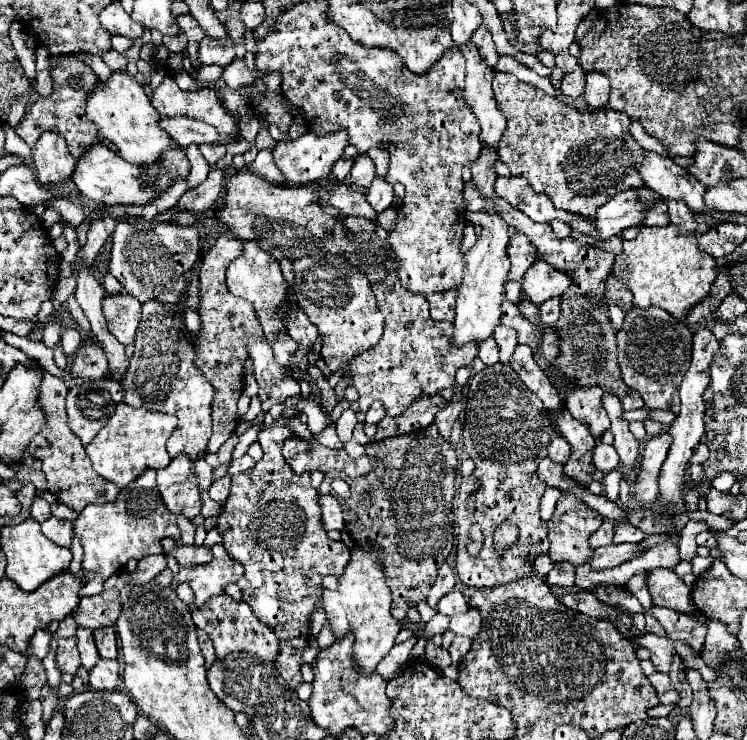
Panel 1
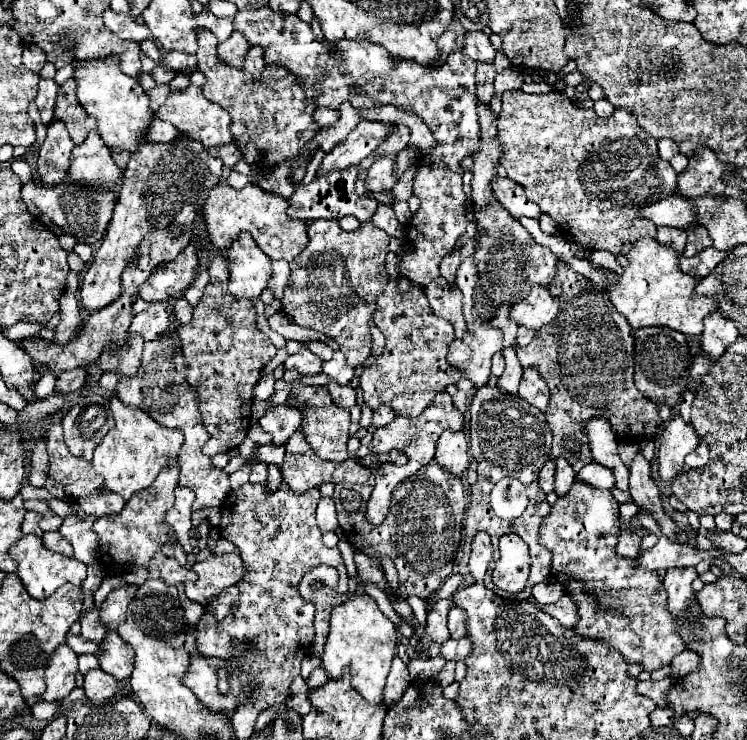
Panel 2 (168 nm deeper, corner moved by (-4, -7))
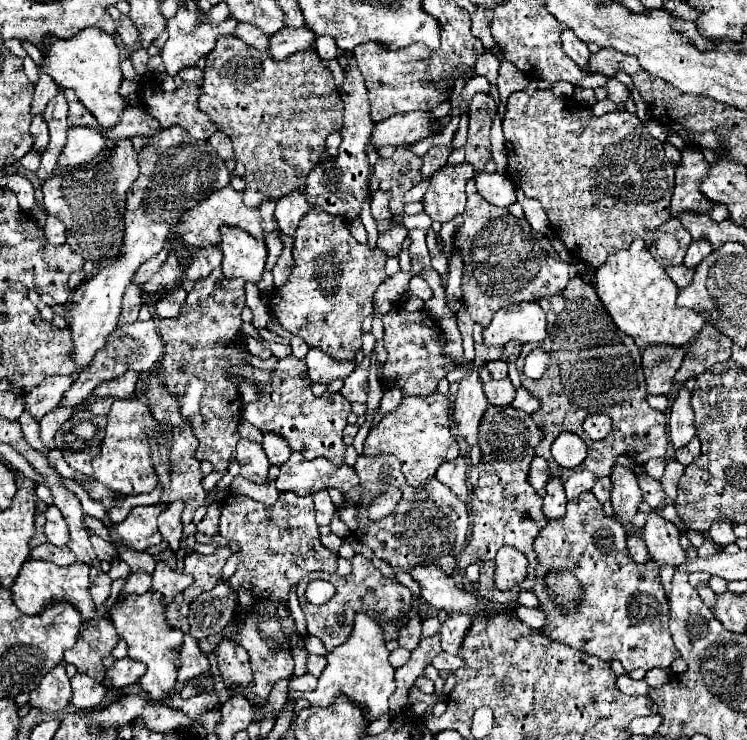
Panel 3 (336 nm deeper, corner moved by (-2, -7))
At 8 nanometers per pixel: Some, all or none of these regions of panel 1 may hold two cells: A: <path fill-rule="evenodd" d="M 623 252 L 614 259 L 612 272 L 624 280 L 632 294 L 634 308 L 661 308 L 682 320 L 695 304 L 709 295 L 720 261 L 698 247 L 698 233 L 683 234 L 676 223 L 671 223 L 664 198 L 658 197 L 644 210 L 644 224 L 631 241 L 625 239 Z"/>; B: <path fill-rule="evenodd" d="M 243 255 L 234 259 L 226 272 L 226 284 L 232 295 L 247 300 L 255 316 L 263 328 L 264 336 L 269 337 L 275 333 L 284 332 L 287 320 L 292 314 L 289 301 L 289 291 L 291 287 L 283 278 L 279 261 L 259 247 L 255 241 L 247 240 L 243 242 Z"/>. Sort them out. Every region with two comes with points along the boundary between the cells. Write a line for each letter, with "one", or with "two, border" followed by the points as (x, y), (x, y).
A: two, border (670, 222), (664, 225), (644, 224)
B: one

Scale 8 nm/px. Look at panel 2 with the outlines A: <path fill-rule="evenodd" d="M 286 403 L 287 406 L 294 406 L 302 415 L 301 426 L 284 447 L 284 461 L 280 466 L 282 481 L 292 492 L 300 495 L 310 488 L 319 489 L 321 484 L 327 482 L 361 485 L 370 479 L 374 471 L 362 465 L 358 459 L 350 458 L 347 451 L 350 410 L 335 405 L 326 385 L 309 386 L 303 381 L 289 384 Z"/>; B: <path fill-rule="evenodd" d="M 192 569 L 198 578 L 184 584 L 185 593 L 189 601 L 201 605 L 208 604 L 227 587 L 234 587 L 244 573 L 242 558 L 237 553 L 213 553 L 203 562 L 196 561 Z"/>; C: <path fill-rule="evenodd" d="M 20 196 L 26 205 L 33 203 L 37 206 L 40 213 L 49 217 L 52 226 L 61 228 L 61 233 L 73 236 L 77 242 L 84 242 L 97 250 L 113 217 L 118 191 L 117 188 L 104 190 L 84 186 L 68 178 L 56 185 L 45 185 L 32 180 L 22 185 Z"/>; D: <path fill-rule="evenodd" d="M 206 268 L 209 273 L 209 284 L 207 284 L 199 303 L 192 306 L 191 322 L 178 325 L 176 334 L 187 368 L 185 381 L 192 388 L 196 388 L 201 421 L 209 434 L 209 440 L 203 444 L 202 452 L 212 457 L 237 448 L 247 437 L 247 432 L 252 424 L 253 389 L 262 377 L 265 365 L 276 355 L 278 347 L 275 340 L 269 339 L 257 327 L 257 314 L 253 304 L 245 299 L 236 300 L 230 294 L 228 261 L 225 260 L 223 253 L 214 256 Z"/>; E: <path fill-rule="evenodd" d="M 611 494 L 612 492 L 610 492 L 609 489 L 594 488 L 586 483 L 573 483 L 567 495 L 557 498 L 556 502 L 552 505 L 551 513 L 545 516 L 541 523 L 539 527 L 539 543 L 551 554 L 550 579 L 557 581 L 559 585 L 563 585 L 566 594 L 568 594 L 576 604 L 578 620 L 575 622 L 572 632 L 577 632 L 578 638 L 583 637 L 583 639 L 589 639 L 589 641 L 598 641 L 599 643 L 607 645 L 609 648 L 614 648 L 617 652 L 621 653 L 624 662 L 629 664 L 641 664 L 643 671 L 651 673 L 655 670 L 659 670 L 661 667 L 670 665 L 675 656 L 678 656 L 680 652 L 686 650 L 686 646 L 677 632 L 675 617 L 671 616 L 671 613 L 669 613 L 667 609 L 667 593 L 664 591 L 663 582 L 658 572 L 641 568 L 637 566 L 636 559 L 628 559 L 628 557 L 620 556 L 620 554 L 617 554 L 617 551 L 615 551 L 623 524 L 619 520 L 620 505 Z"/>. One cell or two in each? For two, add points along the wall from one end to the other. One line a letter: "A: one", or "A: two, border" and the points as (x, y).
A: two, border (302, 421), (301, 433), (317, 455), (336, 462), (349, 458)
B: one
C: one
D: one
E: one

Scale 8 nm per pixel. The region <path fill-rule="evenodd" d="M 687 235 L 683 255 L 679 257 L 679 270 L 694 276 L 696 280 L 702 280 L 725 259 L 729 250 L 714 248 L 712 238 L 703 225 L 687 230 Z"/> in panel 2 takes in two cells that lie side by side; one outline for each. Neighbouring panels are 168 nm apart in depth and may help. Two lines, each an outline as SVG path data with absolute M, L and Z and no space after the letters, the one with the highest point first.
M700 225L692 230L687 230L687 244L684 248L683 255L692 257L703 252L706 248L713 247L712 238L708 235L708 231Z
M711 247L706 248L697 256L681 255L679 257L679 270L694 276L696 280L702 280L725 259L728 253L729 250L720 251Z

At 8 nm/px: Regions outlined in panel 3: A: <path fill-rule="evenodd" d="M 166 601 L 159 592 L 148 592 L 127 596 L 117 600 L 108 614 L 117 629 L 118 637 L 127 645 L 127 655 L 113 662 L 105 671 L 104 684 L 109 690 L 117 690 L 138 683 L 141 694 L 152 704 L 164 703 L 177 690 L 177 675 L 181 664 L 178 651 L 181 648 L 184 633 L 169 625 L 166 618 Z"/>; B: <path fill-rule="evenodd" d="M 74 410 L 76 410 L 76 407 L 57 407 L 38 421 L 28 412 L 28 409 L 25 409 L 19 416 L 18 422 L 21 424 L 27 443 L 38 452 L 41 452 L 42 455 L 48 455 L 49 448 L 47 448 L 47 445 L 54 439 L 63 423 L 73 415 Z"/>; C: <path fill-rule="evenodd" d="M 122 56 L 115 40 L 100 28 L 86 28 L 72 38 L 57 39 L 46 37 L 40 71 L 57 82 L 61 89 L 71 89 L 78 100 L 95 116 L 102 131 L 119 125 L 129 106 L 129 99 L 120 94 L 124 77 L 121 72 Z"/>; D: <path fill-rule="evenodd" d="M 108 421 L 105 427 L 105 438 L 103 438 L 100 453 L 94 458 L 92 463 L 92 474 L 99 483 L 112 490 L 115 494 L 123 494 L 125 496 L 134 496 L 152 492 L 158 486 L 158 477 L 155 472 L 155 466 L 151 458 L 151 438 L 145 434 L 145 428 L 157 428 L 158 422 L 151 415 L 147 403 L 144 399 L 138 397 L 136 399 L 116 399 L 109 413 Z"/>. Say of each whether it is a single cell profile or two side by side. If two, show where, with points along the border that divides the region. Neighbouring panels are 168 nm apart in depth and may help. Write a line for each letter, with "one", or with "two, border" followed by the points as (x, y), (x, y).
A: two, border (128, 656), (139, 660), (145, 666), (144, 672), (137, 680), (138, 682)
B: two, border (38, 421), (38, 438), (46, 446)
C: one
D: one

